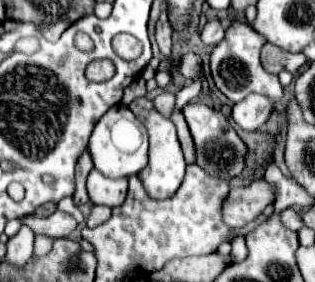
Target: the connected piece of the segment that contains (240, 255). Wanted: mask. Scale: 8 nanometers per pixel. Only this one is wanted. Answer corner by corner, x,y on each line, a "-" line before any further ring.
236,236
234,240
236,242
232,244
232,262
242,262
246,258
246,254
248,254
246,244
244,244
244,236

